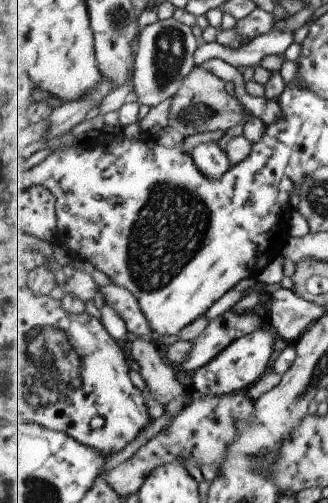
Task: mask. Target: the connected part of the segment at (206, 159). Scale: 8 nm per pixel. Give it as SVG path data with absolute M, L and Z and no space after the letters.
M216 142L199 144L191 154L195 165L209 179L221 181L231 169L232 163L228 153L223 151Z

